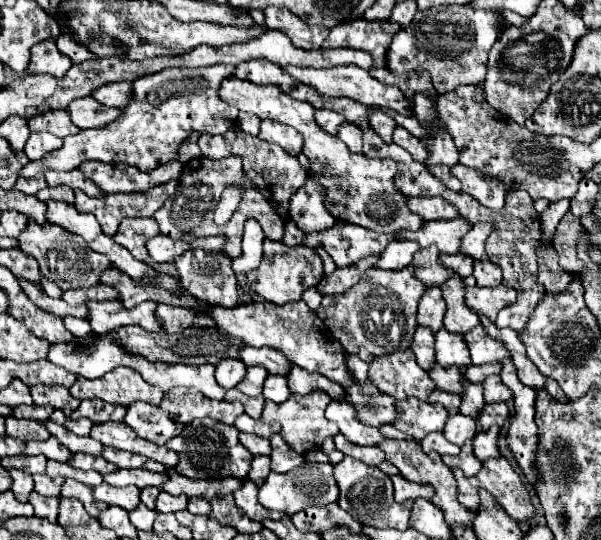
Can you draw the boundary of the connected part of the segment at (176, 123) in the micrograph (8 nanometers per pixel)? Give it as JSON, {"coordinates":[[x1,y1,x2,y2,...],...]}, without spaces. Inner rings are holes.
{"coordinates":[[166,68,166,70,160,70,160,72,156,72,156,74,146,74,146,76,142,76,142,78,138,78,136,82,134,82,134,86,132,86,132,92,134,92,134,98,132,98,132,102,122,110,122,116,118,118,118,120,114,120,112,124,108,124,108,126,102,126,102,128,90,128,90,130,80,130,76,136,68,136,68,138,64,138,64,146,60,148,60,150,54,150,54,152,50,152,48,156,44,156,44,158,40,158,40,160,34,160,34,162,30,162,30,164,26,164,22,170,20,170,20,176,24,176,24,178,32,178,32,176,38,176,38,174,42,174,42,172,46,172,46,170,56,170,56,172,68,172,68,170,74,170,74,168,78,168,84,160,100,160,100,162,122,162,122,164,130,164,130,166,136,166,136,168,140,168,140,170,152,170,152,168,158,168,158,166,162,166,162,164,166,164,166,162,170,162,170,160,174,160,174,156,176,156,176,150,178,150,178,146,180,146,180,142,190,134,190,132,194,132,194,130,198,130,198,132,202,132,202,134,206,134,206,132,220,132,220,134,224,134,224,132,228,132,234,124,236,124,236,118,238,118,238,108,232,108,230,104,226,104,224,100,220,100,220,96,218,96,218,92,216,92,216,84,200,84,200,82,194,82,194,78,188,78,186,76,186,68],[184,84,184,90,178,90,178,86,182,86],[174,86,174,90,178,90,178,92,174,92,174,94,168,94,168,92,172,92,172,90,168,90,168,88,172,88]]}

